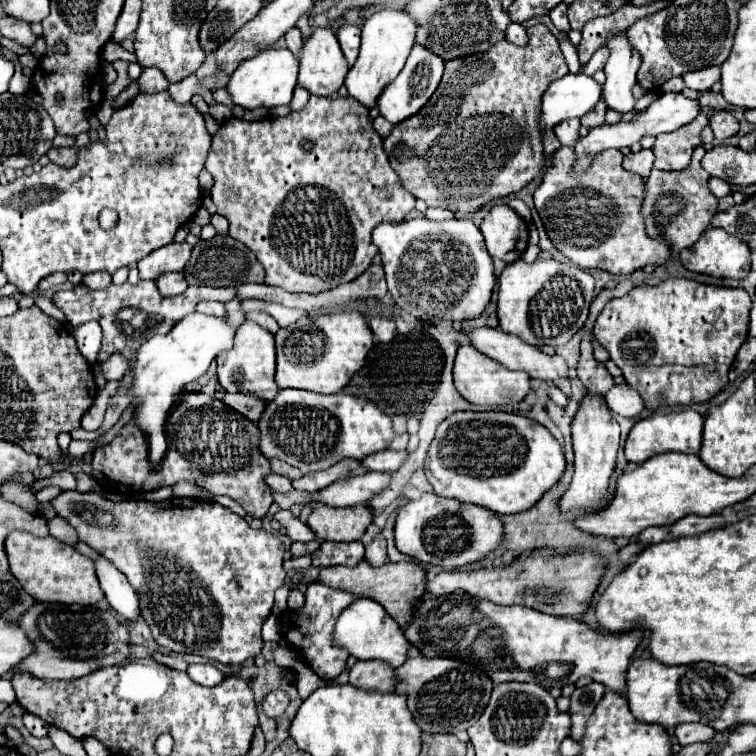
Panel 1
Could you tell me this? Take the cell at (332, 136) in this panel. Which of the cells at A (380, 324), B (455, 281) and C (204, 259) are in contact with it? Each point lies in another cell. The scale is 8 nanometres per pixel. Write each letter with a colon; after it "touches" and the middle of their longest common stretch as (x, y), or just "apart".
A: apart
B: touches (379, 224)
C: touches (252, 252)

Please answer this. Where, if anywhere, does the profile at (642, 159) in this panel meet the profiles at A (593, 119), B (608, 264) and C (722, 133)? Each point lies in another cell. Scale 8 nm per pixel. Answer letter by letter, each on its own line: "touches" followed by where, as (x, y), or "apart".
A: apart
B: touches (630, 170)
C: apart

